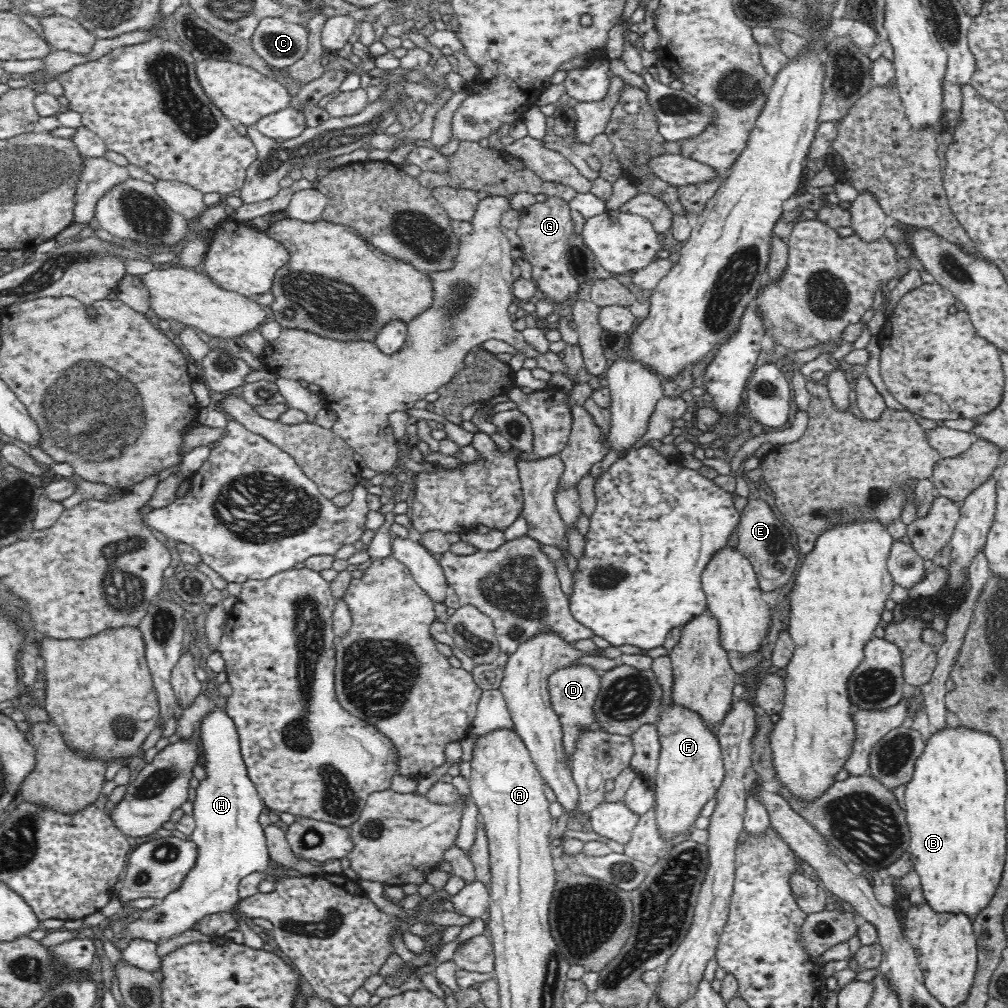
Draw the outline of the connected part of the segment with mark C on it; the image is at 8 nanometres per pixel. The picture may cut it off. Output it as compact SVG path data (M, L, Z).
M282 17L260 20L251 45L268 65L278 69L293 66L309 50L309 31L298 23L286 23Z

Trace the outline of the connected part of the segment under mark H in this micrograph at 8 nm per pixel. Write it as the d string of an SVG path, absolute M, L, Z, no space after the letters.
M216 705L213 711L203 716L197 736L202 759L200 764L206 772L206 778L199 780L199 786L195 788L195 829L188 836L198 847L196 864L182 880L180 890L174 890L161 901L155 899L152 907L145 909L139 919L127 925L122 943L126 944L132 939L146 939L158 946L192 929L204 916L226 911L236 917L238 929L243 932L244 945L262 949L265 942L248 927L245 916L236 911L236 904L239 902L241 880L252 872L268 870L269 850L264 828L259 822L264 803L256 785L248 776L246 763L240 753L238 729L222 707Z

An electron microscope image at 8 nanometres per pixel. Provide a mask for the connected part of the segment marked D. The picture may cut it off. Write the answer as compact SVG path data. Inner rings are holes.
M572 665L571 667L564 666L549 676L550 703L552 703L552 709L556 711L560 723L562 723L562 743L564 743L568 767L570 767L570 758L573 755L575 742L580 736L580 731L601 730L600 724L595 721L592 706L598 697L598 692L600 692L602 673L601 670L596 670L589 665Z

